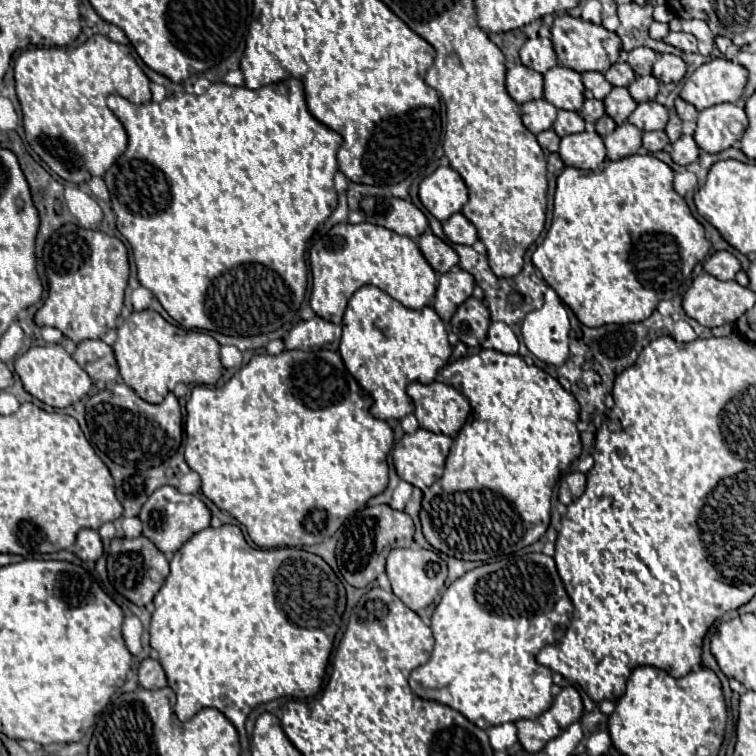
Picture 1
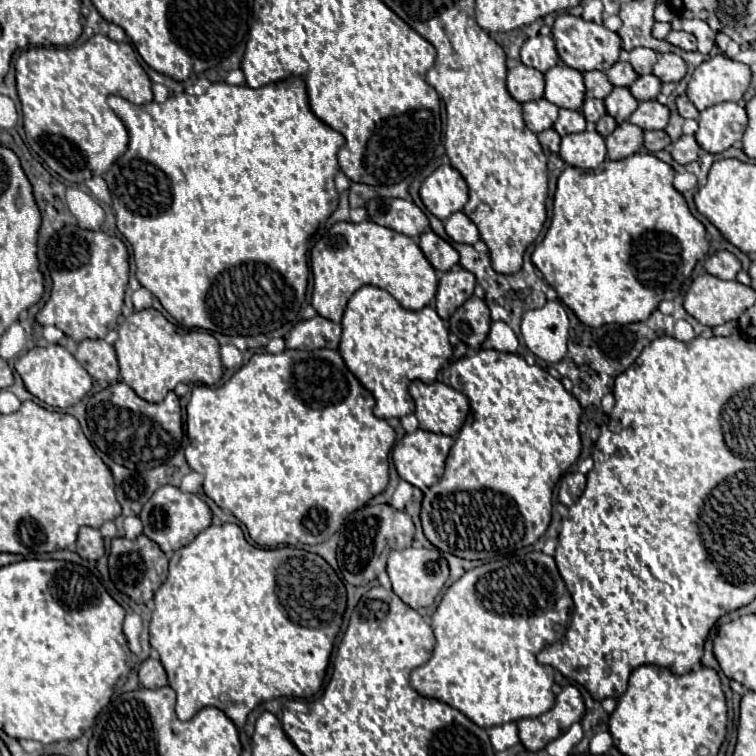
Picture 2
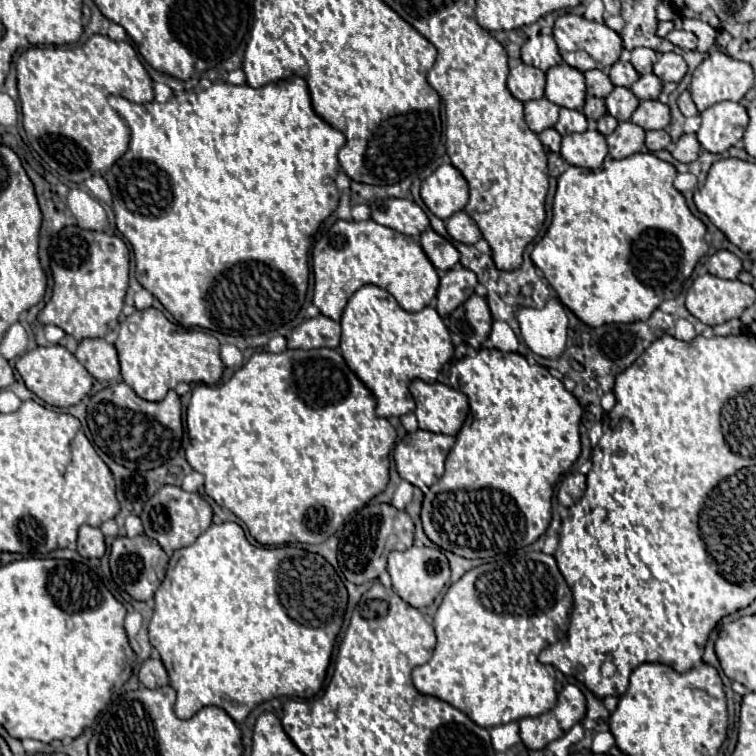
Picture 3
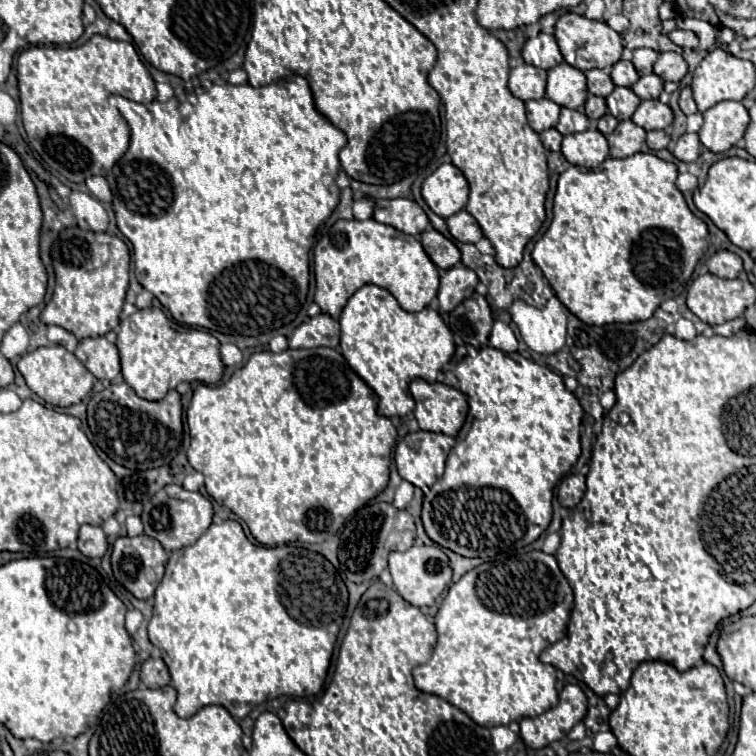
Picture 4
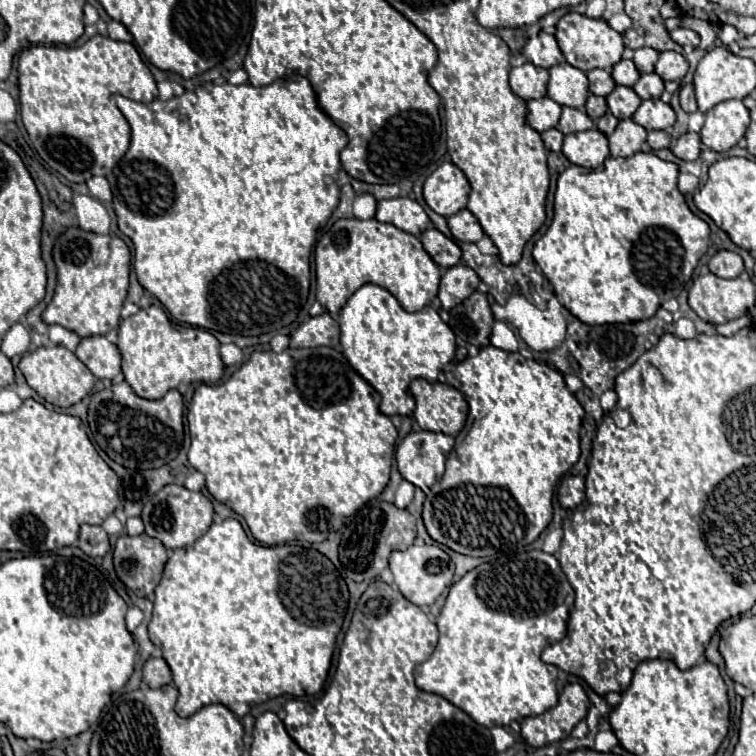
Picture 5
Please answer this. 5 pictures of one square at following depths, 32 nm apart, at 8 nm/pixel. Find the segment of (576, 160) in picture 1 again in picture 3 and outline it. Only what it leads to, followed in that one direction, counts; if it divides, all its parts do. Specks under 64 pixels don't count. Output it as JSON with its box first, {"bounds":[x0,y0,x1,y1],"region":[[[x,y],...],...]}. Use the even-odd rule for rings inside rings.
{"bounds":[560,130,608,170],"region":[[[586,130],[582,134],[568,134],[562,138],[560,154],[572,166],[596,170],[602,166],[608,154],[606,138],[598,130]]]}

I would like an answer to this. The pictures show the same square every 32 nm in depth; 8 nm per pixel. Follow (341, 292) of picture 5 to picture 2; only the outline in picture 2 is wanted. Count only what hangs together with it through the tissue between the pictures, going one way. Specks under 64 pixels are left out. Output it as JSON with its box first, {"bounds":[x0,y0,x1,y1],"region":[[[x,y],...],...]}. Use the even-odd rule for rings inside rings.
{"bounds":[312,222,438,322],"region":[[[336,222],[328,234],[324,238],[320,238],[312,252],[312,274],[314,274],[314,294],[312,294],[312,306],[318,310],[320,316],[332,320],[332,322],[340,322],[346,302],[348,298],[364,284],[372,284],[378,286],[386,292],[390,292],[406,310],[422,310],[424,306],[428,306],[432,302],[432,298],[436,296],[436,288],[438,288],[438,276],[436,270],[432,268],[432,264],[426,260],[424,252],[420,250],[420,246],[404,236],[398,234],[386,226],[380,226],[376,222]]]}

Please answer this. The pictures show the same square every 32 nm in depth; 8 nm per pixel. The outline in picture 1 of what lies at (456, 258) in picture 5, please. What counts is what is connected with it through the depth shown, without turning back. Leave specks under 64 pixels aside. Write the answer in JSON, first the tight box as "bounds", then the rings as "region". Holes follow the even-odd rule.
{"bounds":[418,230,458,274],"region":[[[426,230],[420,236],[418,246],[420,246],[424,258],[428,260],[428,264],[440,274],[452,270],[458,264],[458,254],[452,250],[452,246],[446,244],[444,240],[440,240],[438,236],[434,236],[430,230]]]}

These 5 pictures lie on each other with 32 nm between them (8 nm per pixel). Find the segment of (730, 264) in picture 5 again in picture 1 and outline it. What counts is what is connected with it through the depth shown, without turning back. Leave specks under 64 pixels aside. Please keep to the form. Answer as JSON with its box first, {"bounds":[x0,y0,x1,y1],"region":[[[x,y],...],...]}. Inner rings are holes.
{"bounds":[704,250,740,280],"region":[[[722,250],[722,252],[716,252],[706,258],[704,270],[718,280],[734,280],[736,272],[740,270],[740,262],[734,254]]]}

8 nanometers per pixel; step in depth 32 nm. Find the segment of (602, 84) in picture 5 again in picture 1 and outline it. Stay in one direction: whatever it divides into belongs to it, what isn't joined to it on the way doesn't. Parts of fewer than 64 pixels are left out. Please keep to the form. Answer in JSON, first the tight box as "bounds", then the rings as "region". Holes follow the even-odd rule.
{"bounds":[582,72,612,100],"region":[[[584,72],[582,80],[584,80],[584,86],[586,86],[588,98],[604,100],[606,94],[610,94],[610,90],[612,90],[612,84],[604,78],[602,72]]]}

